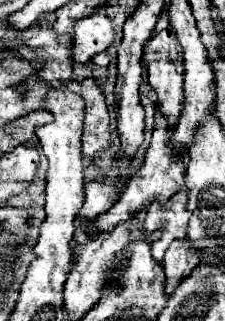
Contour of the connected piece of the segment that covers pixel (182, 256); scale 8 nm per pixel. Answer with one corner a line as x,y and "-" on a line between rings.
181,239
181,241
173,241
173,245
167,249
165,257
163,257
163,265
165,265
165,277
167,277
167,287
165,293
171,295
173,289
177,287
177,283
187,277
195,267
197,267
197,249
193,249
189,245
189,239

